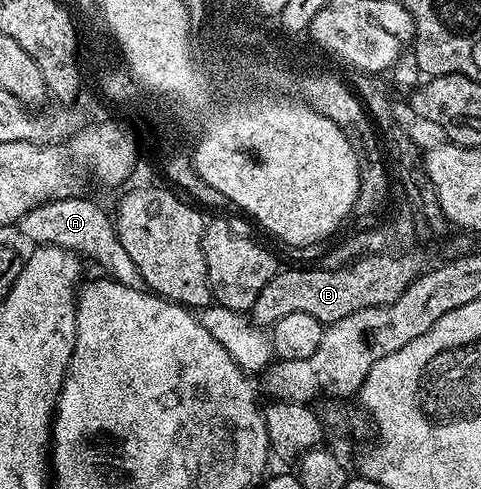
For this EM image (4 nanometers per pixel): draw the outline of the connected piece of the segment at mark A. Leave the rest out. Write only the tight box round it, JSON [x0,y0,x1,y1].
[18,196,145,289]

